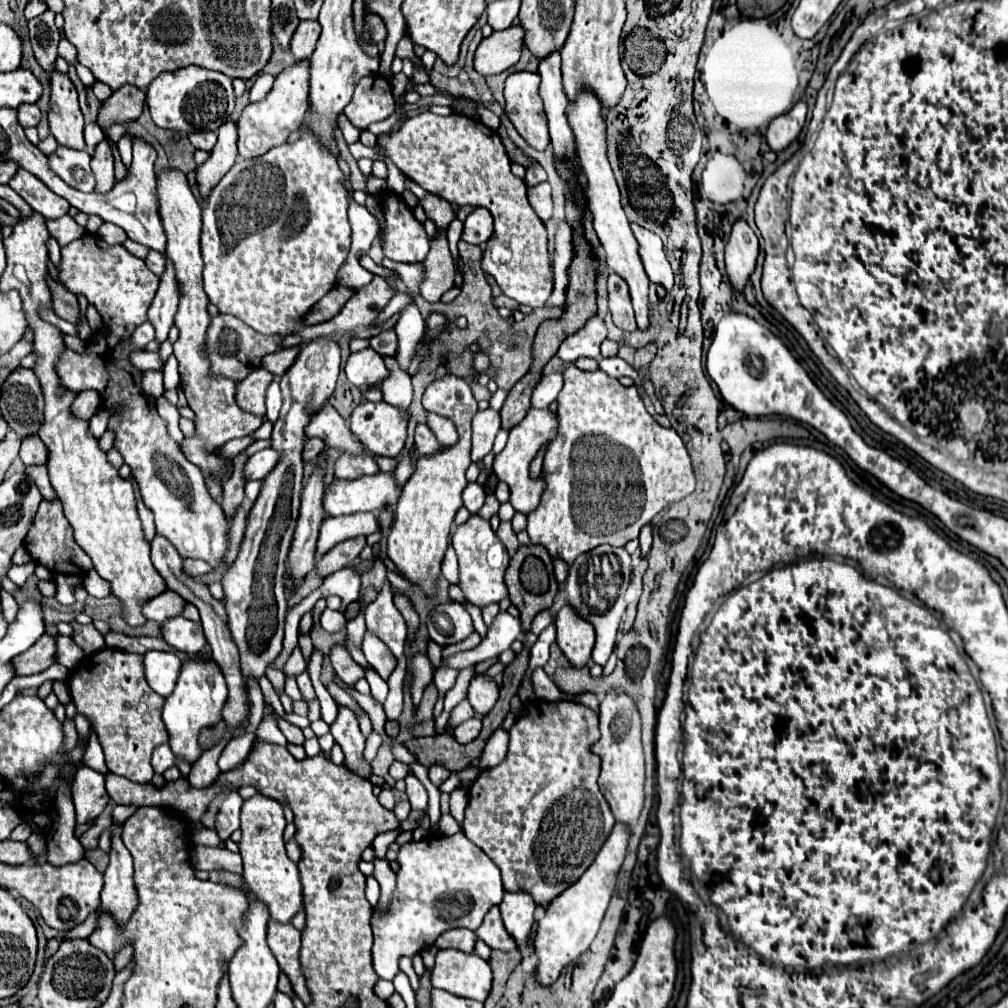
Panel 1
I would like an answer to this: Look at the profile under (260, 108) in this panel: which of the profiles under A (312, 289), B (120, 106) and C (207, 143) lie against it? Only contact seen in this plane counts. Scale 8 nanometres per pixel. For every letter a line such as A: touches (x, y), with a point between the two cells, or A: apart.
A: touches (264, 153)
B: apart
C: apart

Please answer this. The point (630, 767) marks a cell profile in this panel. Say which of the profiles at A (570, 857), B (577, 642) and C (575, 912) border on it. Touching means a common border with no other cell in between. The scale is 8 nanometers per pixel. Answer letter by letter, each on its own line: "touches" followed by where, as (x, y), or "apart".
A: touches (599, 770)
B: apart
C: touches (622, 825)

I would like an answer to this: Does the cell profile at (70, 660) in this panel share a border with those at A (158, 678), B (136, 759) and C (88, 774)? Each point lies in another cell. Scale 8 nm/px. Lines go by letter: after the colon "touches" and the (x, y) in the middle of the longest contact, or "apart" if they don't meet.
A: apart
B: touches (79, 662)
C: apart

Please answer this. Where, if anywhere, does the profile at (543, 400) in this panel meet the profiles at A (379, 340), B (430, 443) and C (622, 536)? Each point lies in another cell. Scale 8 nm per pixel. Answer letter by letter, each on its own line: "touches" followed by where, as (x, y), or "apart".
A: apart
B: apart
C: touches (562, 385)

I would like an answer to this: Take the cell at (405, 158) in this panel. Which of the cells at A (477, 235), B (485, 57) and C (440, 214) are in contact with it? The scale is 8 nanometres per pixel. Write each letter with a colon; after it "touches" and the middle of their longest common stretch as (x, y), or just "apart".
A: touches (492, 218)
B: apart
C: touches (440, 196)

